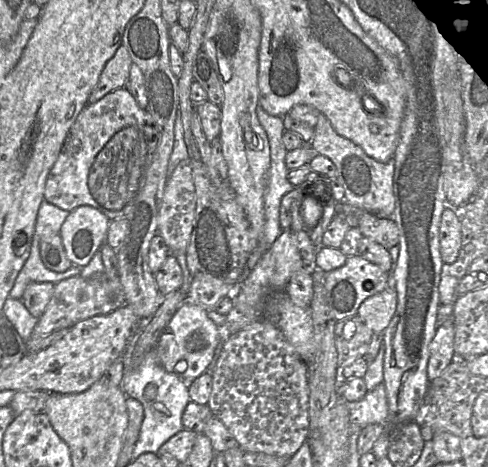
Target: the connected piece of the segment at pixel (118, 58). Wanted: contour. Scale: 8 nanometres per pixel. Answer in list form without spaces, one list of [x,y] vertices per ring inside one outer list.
[[[121,45],[114,56],[105,64],[98,83],[88,98],[88,104],[96,103],[106,94],[123,88],[129,78],[131,65],[130,54],[125,46]]]

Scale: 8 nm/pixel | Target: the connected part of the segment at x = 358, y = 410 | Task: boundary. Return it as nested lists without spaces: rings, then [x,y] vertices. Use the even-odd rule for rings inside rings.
[[[384,382],[367,391],[363,399],[347,402],[352,427],[363,429],[369,424],[386,423],[389,416],[386,387]]]

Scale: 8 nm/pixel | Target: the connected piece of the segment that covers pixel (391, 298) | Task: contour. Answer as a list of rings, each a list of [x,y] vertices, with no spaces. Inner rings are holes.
[[[391,285],[383,292],[367,298],[359,307],[357,315],[378,334],[384,333],[397,307],[397,292]]]

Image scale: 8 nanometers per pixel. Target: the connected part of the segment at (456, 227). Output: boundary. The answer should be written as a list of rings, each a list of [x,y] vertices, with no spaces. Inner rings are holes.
[[[446,207],[439,227],[440,254],[444,264],[454,263],[461,248],[460,210]]]

